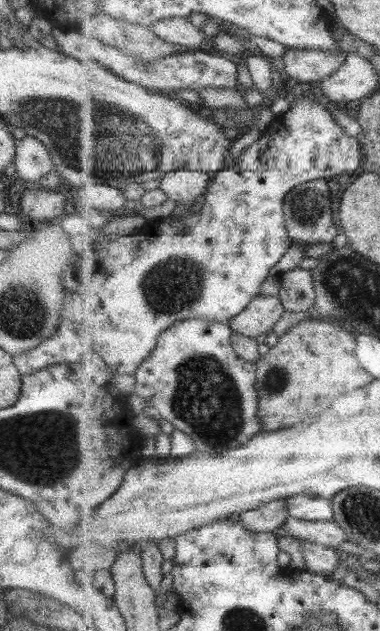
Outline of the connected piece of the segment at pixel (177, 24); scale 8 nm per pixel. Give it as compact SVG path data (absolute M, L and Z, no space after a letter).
M169 17L157 21L154 25L150 25L150 29L166 41L174 45L185 45L189 50L204 49L209 41L198 26L192 25L183 17Z

